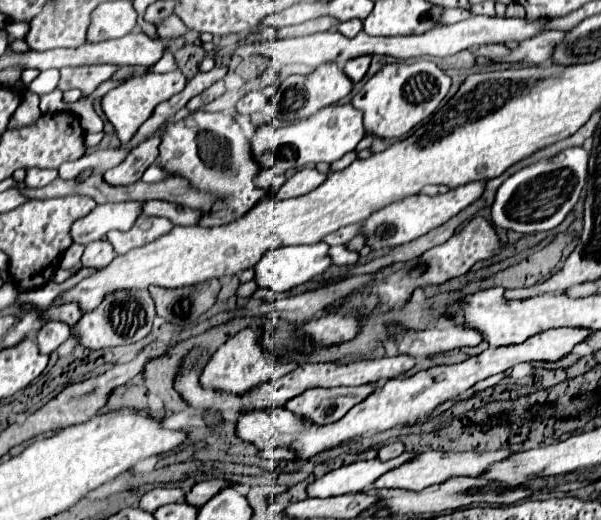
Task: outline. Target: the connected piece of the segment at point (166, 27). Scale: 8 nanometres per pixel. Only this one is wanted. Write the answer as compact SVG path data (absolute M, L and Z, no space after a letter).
M171 16L157 26L157 32L161 38L175 38L175 36L185 36L189 30L183 28L183 22L177 16Z

